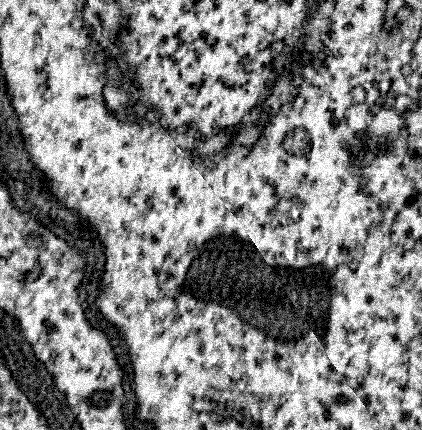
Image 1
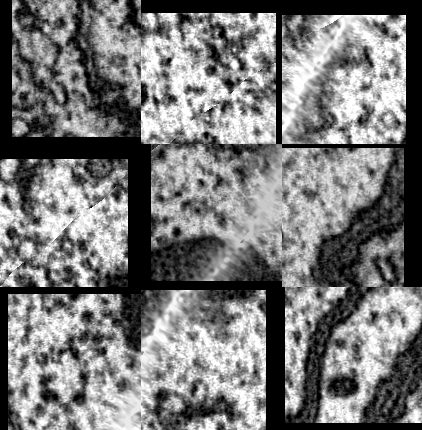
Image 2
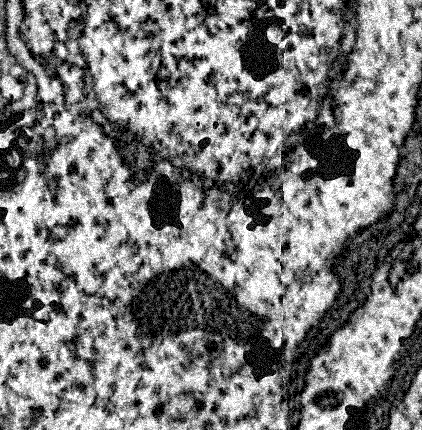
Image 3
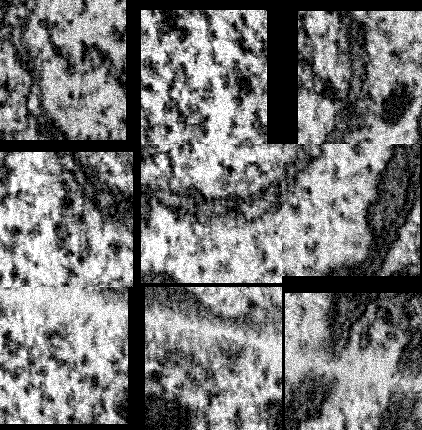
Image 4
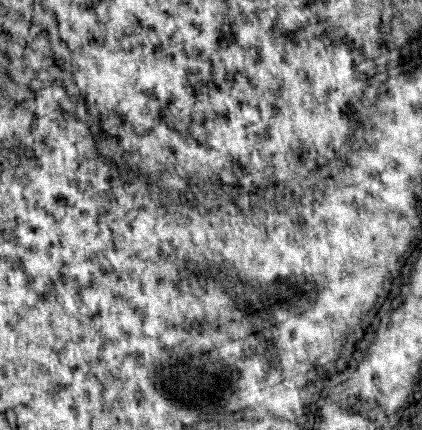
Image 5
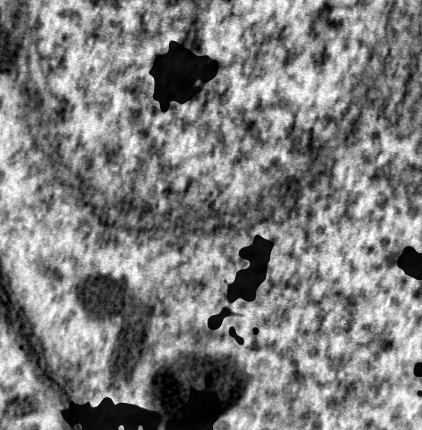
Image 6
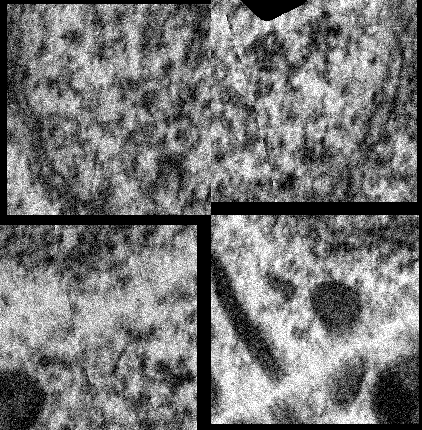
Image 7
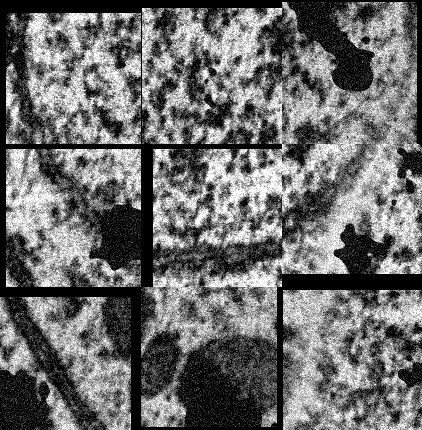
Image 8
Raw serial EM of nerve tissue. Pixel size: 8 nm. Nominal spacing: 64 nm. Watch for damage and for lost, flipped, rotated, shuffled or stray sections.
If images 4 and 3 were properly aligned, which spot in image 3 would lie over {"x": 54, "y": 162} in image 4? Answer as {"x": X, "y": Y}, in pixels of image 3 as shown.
{"x": 91, "y": 155}

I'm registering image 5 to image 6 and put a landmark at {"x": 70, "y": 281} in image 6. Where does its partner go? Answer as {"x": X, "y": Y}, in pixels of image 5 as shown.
{"x": 331, "y": 282}

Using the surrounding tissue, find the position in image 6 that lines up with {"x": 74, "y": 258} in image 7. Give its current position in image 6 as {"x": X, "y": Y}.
{"x": 272, "y": 220}

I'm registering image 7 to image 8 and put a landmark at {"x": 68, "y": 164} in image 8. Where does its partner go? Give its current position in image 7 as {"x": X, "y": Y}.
{"x": 58, "y": 174}

